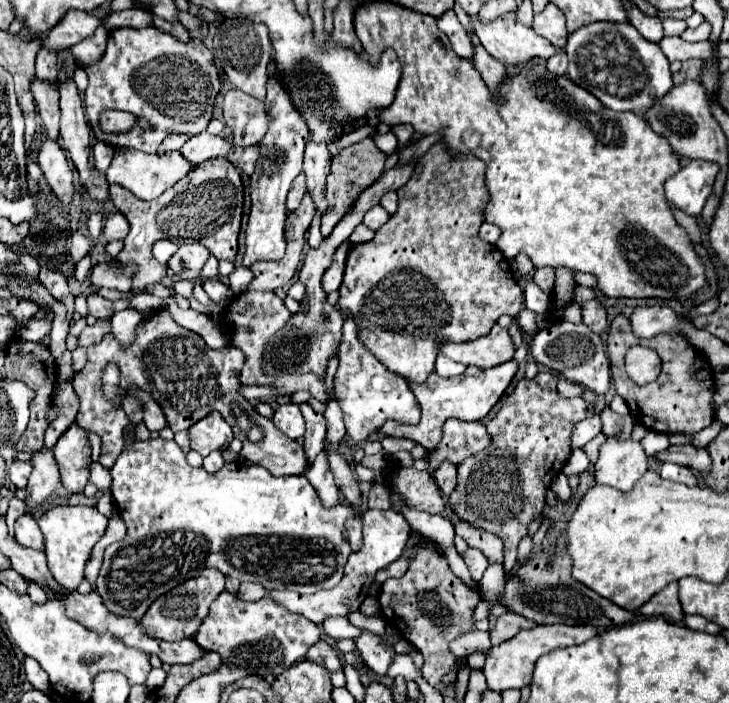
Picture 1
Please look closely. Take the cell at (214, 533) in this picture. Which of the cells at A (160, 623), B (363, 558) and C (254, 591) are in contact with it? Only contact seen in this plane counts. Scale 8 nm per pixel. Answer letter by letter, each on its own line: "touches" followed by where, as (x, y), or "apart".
A: touches (183, 582)
B: touches (316, 591)
C: touches (256, 583)

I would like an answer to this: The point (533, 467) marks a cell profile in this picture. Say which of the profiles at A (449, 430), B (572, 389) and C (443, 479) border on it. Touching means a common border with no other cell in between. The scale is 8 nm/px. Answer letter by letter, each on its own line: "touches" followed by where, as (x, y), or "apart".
A: touches (481, 451)
B: touches (561, 394)
C: touches (456, 481)

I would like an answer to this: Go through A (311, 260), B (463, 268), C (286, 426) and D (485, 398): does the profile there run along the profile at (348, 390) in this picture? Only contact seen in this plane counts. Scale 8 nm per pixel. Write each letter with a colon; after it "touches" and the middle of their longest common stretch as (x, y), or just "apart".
A: touches (341, 334)
B: touches (373, 353)
C: apart
D: touches (404, 423)

